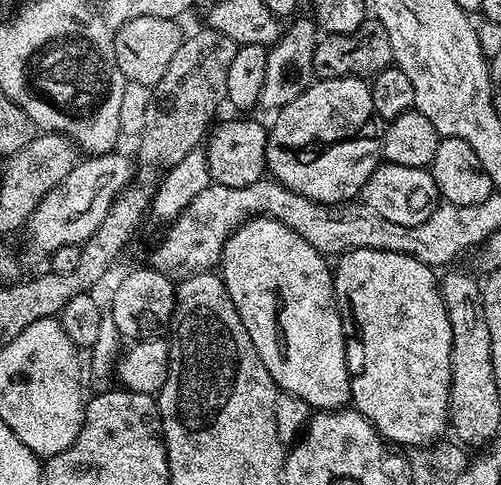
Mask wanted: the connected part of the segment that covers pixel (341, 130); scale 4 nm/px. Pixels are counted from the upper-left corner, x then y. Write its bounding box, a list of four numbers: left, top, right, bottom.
[266,76,379,166]

